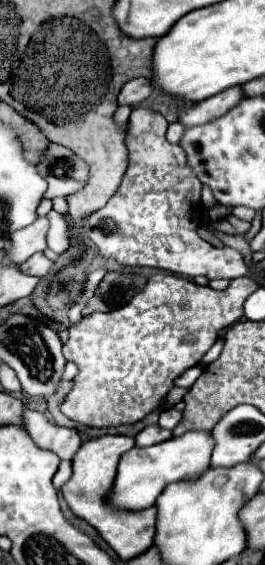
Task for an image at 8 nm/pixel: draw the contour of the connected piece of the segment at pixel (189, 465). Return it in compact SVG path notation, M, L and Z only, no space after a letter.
M188 431L182 437L172 437L170 441L152 445L152 447L134 447L120 457L118 473L114 479L114 491L106 495L110 507L122 507L122 511L142 511L152 507L156 497L164 491L166 485L176 481L198 479L206 471L212 453L212 439L206 431Z

